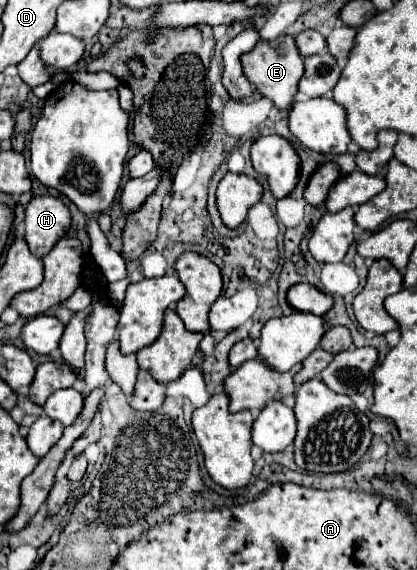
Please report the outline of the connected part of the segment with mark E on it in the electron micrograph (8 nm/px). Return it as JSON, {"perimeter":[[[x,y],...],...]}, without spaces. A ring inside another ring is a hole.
{"perimeter":[[[283,34],[273,42],[259,40],[253,50],[243,54],[241,62],[243,62],[243,70],[245,70],[247,80],[257,88],[257,92],[261,96],[271,98],[277,108],[285,108],[285,110],[291,108],[293,96],[297,92],[297,82],[303,76],[303,58],[297,52],[293,36]]]}

